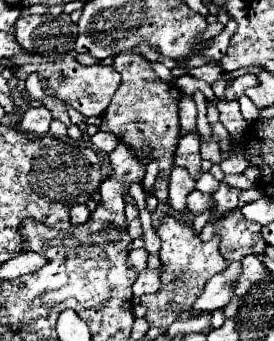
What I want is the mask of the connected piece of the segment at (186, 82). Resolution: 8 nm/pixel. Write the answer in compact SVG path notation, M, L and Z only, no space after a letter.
M190 75L180 77L180 90L182 93L193 95L195 91L201 91L207 100L214 99L215 94L212 87L203 80L195 79Z

